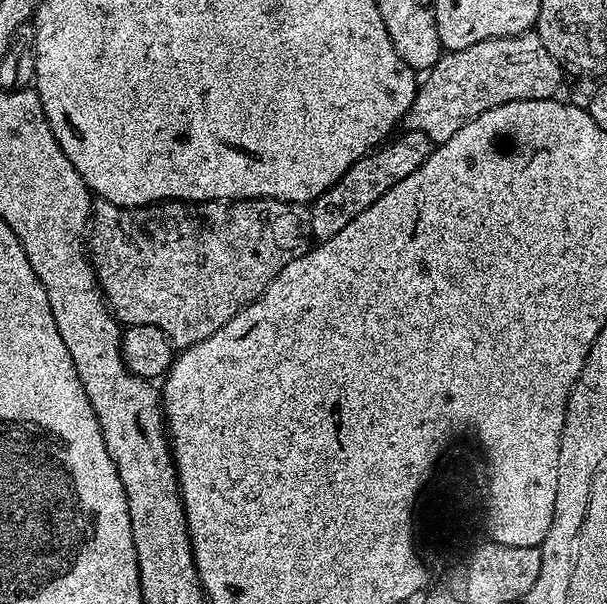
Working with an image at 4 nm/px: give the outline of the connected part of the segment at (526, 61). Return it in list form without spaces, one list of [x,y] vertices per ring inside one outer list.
[[[535,31],[519,33],[513,37],[499,37],[498,39],[486,39],[482,43],[474,43],[465,49],[454,49],[445,52],[434,63],[432,69],[427,70],[428,77],[419,82],[414,103],[410,111],[405,115],[403,124],[408,129],[422,131],[433,143],[439,143],[450,139],[457,131],[462,131],[470,119],[482,115],[482,111],[490,111],[495,105],[510,103],[511,101],[546,101],[557,96],[560,89],[560,80],[566,77],[560,64],[542,47],[542,39]]]

